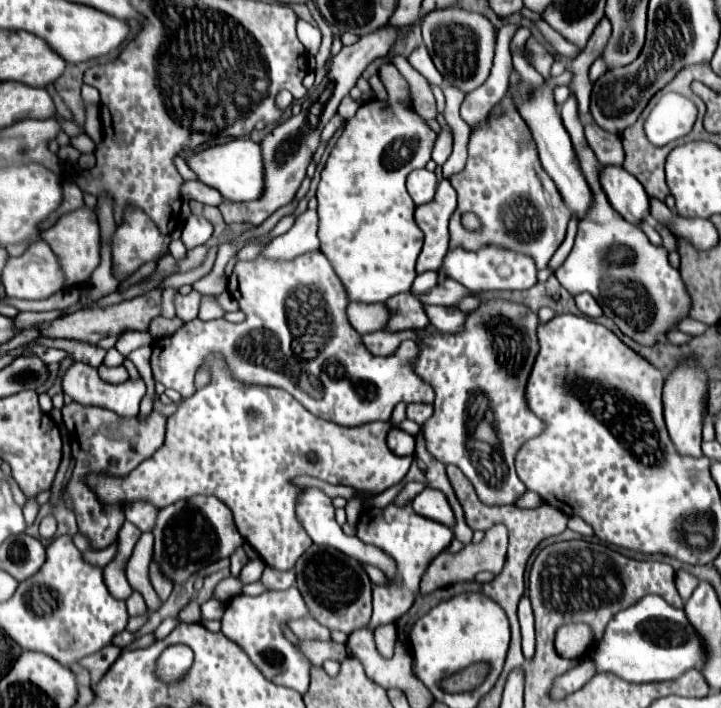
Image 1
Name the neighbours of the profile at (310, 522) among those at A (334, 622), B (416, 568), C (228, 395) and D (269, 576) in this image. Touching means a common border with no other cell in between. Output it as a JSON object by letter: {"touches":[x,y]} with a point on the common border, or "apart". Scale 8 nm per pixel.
{"A":{"touches":[340,550]},"B":{"touches":[381,551]},"C":{"touches":[299,520]},"D":"apart"}

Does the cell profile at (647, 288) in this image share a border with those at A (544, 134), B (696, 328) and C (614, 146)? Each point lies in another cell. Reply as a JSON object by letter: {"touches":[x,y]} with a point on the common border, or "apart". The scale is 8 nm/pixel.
{"A":{"touches":[577,161]},"B":{"touches":[679,320]},"C":{"touches":[590,146]}}

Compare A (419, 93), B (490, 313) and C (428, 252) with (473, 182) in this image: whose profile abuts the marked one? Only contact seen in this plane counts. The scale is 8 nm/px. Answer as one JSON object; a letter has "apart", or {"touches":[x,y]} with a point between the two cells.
{"A":"apart","B":"apart","C":{"touches":[452,213]}}

